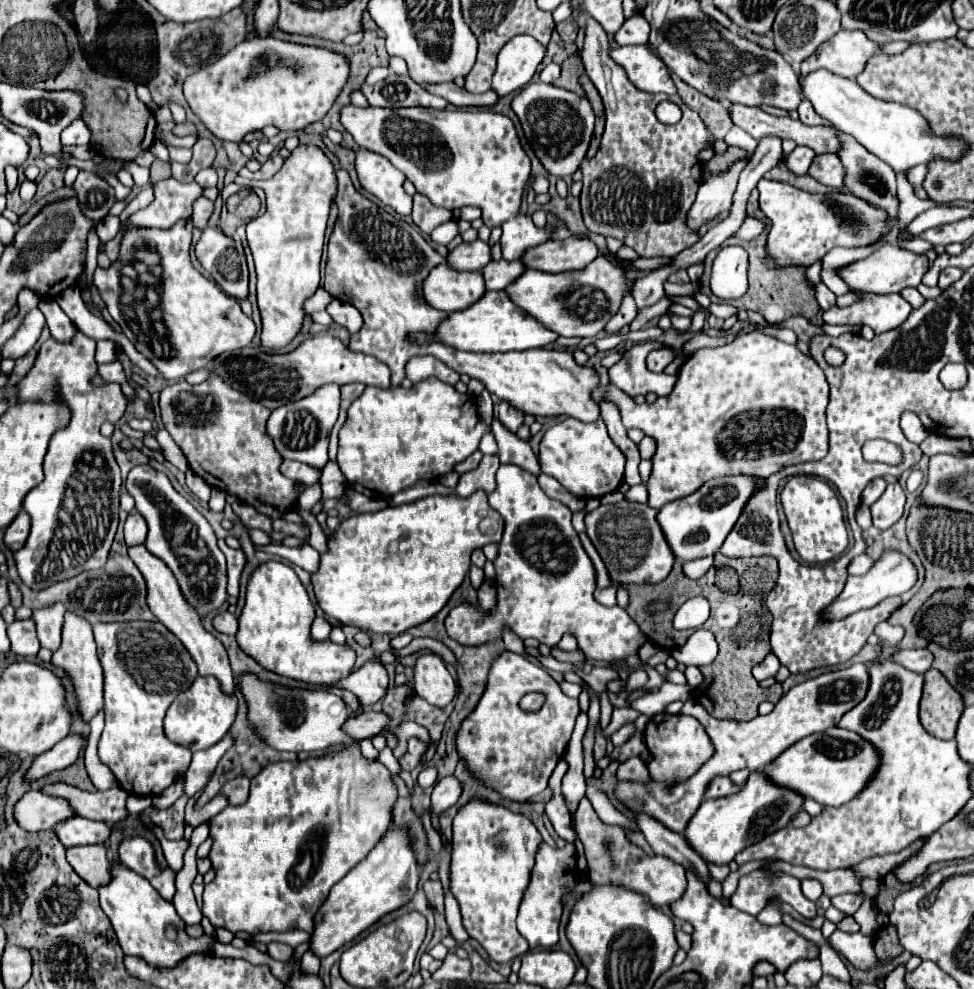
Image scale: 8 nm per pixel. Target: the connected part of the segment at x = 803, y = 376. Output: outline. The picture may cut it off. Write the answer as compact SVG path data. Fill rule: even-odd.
M756 331L742 333L732 343L726 343L722 347L698 349L696 353L686 357L684 365L678 371L678 381L674 385L674 391L670 395L666 395L666 397L658 397L652 405L648 405L648 403L636 405L632 401L632 397L626 397L622 391L618 391L612 385L606 385L606 387L600 385L592 393L594 401L610 399L610 401L614 401L620 407L622 422L627 430L632 428L642 429L642 431L646 431L646 435L652 435L656 439L656 453L652 457L652 473L650 473L650 479L646 481L648 505L654 507L654 509L660 509L662 505L666 505L666 503L670 503L674 499L682 499L682 497L698 491L706 481L710 481L714 477L722 477L722 475L758 475L758 477L768 477L768 475L780 471L786 465L824 459L826 451L828 451L828 427L826 427L826 417L824 417L824 411L826 411L826 405L828 405L828 395L830 395L830 387L826 383L824 371L818 367L818 363L812 357L800 353L798 347L792 347L788 343L782 343L782 341L774 339L774 337L768 337L768 335L762 335L762 333L756 333Z

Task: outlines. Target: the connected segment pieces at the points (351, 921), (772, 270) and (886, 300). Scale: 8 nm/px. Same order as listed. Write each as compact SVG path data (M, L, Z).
M390 827L390 831L368 853L368 857L330 889L328 899L318 909L318 915L314 915L314 929L308 939L308 951L312 951L320 959L328 957L344 943L350 943L360 931L376 923L382 915L408 903L416 893L418 875L420 867L408 847L406 831Z
M762 233L754 241L740 243L740 245L750 255L750 273L748 273L750 287L748 287L746 295L740 297L740 299L724 301L720 297L714 297L714 303L730 303L736 309L756 311L762 317L770 319L772 323L774 321L780 323L780 321L788 319L790 315L802 315L806 319L816 317L816 313L820 311L820 307L818 307L818 301L816 301L816 287L812 283L808 283L806 267L776 267L774 259L770 259L770 255L766 255L766 233Z
M858 293L858 295L864 297L860 303L854 303L854 305L844 307L844 309L842 307L832 307L830 311L823 313L823 322L829 325L846 325L846 323L854 325L854 323L862 323L862 325L872 327L874 333L880 335L880 333L886 333L890 329L900 327L906 321L906 317L910 315L910 311L912 311L912 307L896 293L892 293L892 295L864 295L864 293Z

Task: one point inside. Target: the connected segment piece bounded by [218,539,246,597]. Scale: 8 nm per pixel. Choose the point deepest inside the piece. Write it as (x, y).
(235, 557)

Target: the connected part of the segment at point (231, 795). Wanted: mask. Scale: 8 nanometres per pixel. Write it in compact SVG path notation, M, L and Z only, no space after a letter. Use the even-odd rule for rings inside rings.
M238 777L238 779L232 779L230 783L226 783L226 785L224 785L222 795L226 795L226 797L228 797L230 805L240 805L240 803L246 803L248 787L250 787L250 779Z

